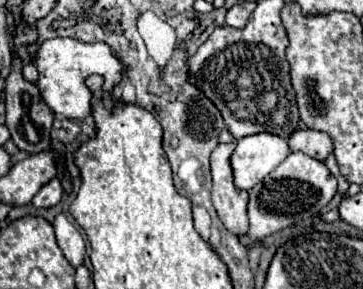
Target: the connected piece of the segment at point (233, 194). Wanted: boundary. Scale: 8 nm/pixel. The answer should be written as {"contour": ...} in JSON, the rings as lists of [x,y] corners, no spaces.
{"contour":[[[237,142],[219,144],[211,154],[211,176],[213,176],[213,206],[225,228],[233,234],[245,234],[247,222],[247,192],[237,188],[233,182],[231,154]]]}

